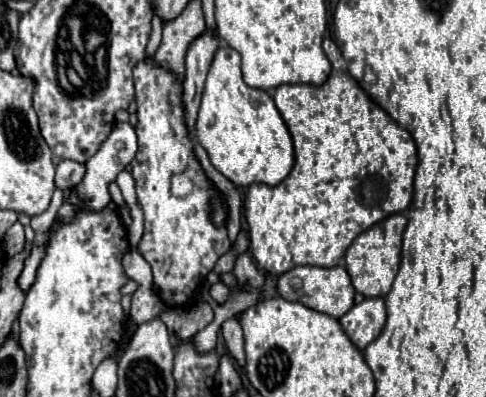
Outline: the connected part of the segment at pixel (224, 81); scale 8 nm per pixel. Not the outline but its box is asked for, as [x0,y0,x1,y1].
[194,47,294,187]

